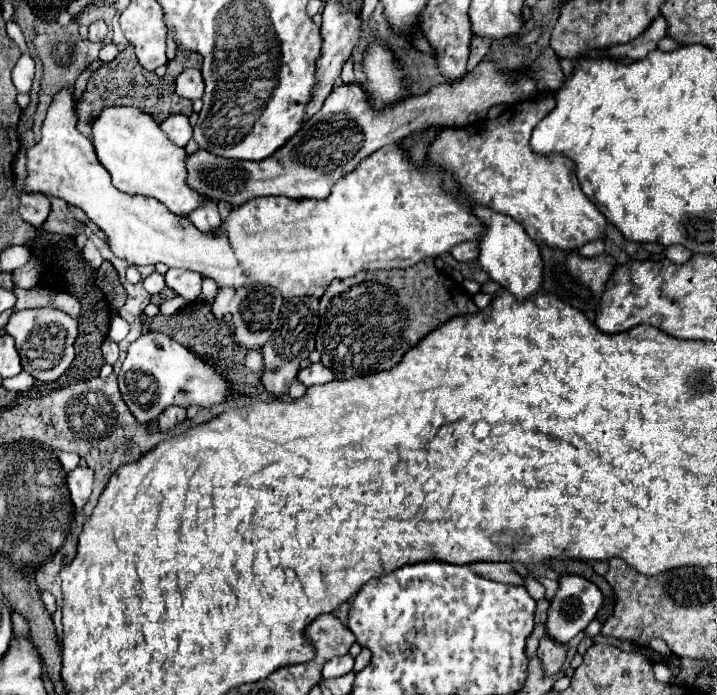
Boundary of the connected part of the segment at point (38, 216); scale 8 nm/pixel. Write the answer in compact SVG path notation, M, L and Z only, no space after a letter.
M27 192L21 194L19 214L31 226L39 228L45 222L45 218L49 216L49 210L51 210L49 196L45 196L45 194L27 194Z

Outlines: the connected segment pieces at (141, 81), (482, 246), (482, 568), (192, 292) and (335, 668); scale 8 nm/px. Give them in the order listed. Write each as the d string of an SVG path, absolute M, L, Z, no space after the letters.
M129 44L123 52L119 52L119 56L113 60L113 62L107 62L103 64L99 70L95 70L87 82L87 88L79 100L79 104L75 104L75 112L79 116L79 122L77 122L77 130L91 138L91 122L97 112L101 112L103 106L135 106L139 108L145 98L155 98L155 104L153 108L147 108L151 112L151 116L157 120L157 122L163 122L167 116L171 114L185 114L185 116L191 116L191 102L189 100L183 100L179 96L173 94L173 84L175 84L175 78L187 70L187 68L201 68L201 56L197 52L183 52L183 50L177 50L177 58L167 64L167 74L163 78L159 78L157 74L153 72L147 72L139 66L137 62L137 56L133 52L133 46Z
M473 204L471 212L481 220L485 232L479 240L479 264L481 268L501 286L507 288L515 298L525 300L533 292L541 290L541 278L543 278L543 262L537 244L529 234L523 230L521 224L517 224L513 218L493 212L491 208Z
M475 562L475 564L469 564L469 568L473 568L483 578L489 578L489 580L495 580L495 582L525 586L525 580L515 572L515 568L511 564L503 564L503 562L481 564L481 562Z
M169 268L169 272L165 274L165 284L179 294L181 298L193 302L197 300L197 296L201 294L201 280L203 276L185 268Z
M351 654L335 656L325 662L323 666L323 678L341 678L353 670L353 658Z

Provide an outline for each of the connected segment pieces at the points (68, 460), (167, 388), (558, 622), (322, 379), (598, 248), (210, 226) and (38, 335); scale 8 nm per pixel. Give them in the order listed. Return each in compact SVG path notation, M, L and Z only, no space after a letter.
M53 450L55 452L55 456L59 458L59 462L63 464L63 468L67 470L67 472L71 472L73 468L77 468L77 464L79 464L79 456L77 454L71 454L71 452L61 452L61 450Z
M149 332L129 346L127 358L123 360L119 372L119 390L133 416L139 422L151 422L171 404L183 408L189 408L189 404L213 408L215 404L227 400L229 384L211 366L201 362L173 338L159 332Z
M573 574L561 576L559 590L557 590L555 598L551 600L551 608L549 608L549 616L547 616L547 624L545 624L547 634L557 642L567 644L575 634L585 630L585 626L595 618L601 604L603 604L603 594L593 582L589 582L581 576L573 576Z
M321 362L319 364L311 364L309 368L303 368L299 370L299 380L305 384L305 386L313 386L313 384L327 384L331 382L335 376L329 368L325 368Z
M593 240L589 244L583 244L583 248L579 248L579 254L589 256L589 258L603 254L603 240Z
M209 202L209 204L201 204L199 208L195 208L193 212L189 212L187 216L191 220L191 224L195 228L199 228L201 232L211 232L217 230L221 226L221 218L217 212L217 204Z
M25 308L9 316L5 332L15 338L15 348L21 356L21 366L39 382L57 380L75 358L75 338L77 338L77 320L67 312L57 308Z

